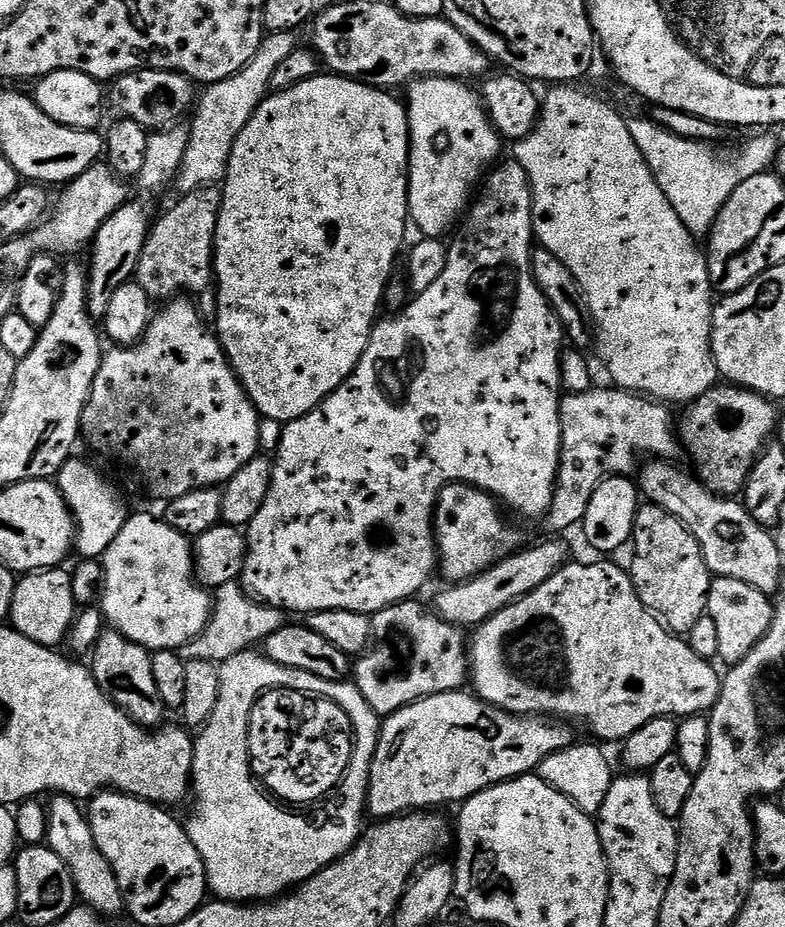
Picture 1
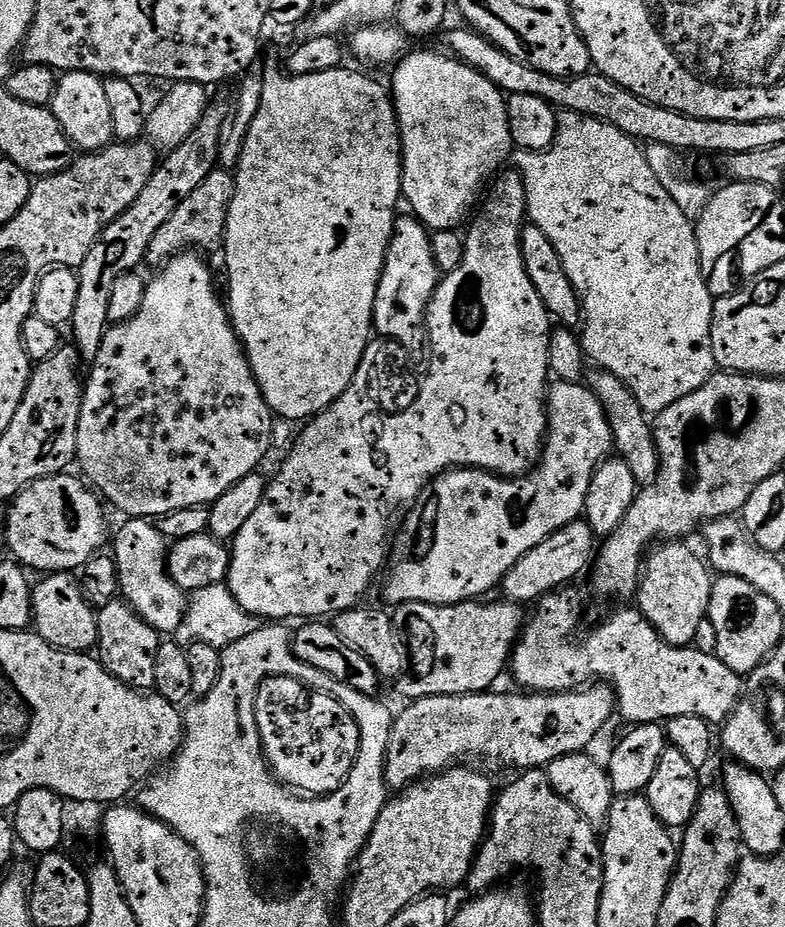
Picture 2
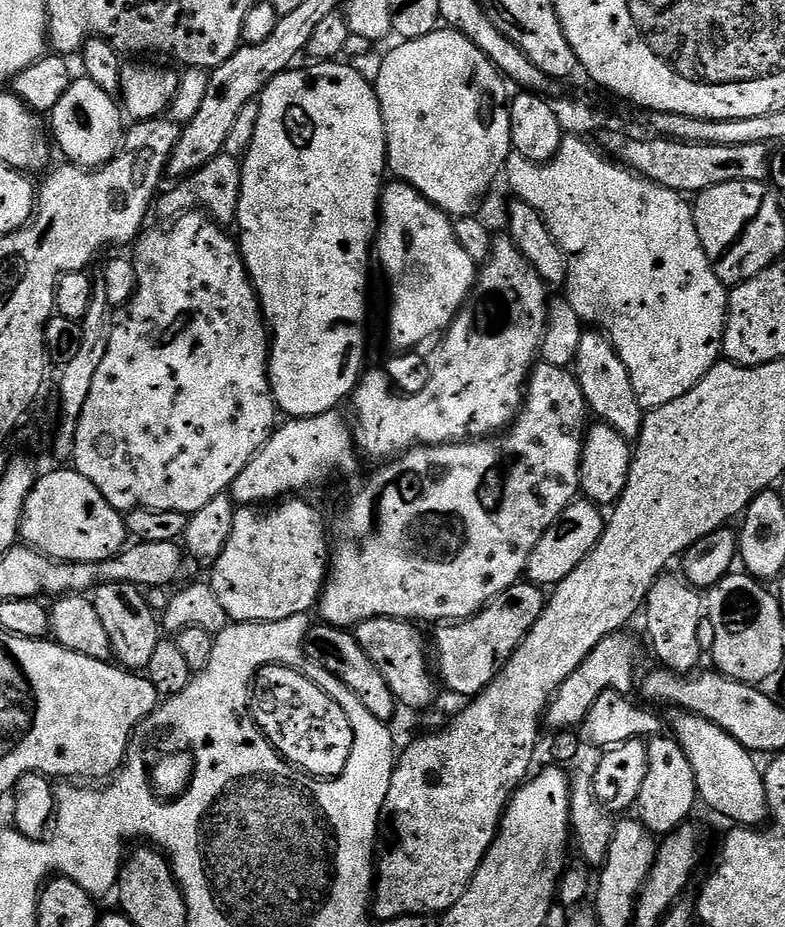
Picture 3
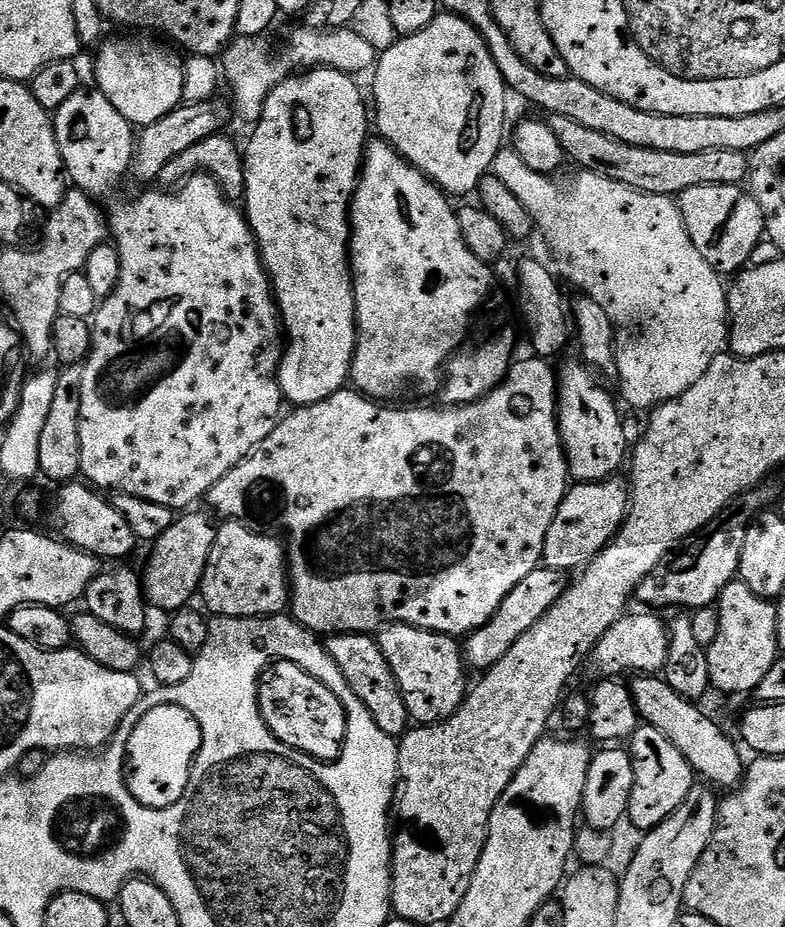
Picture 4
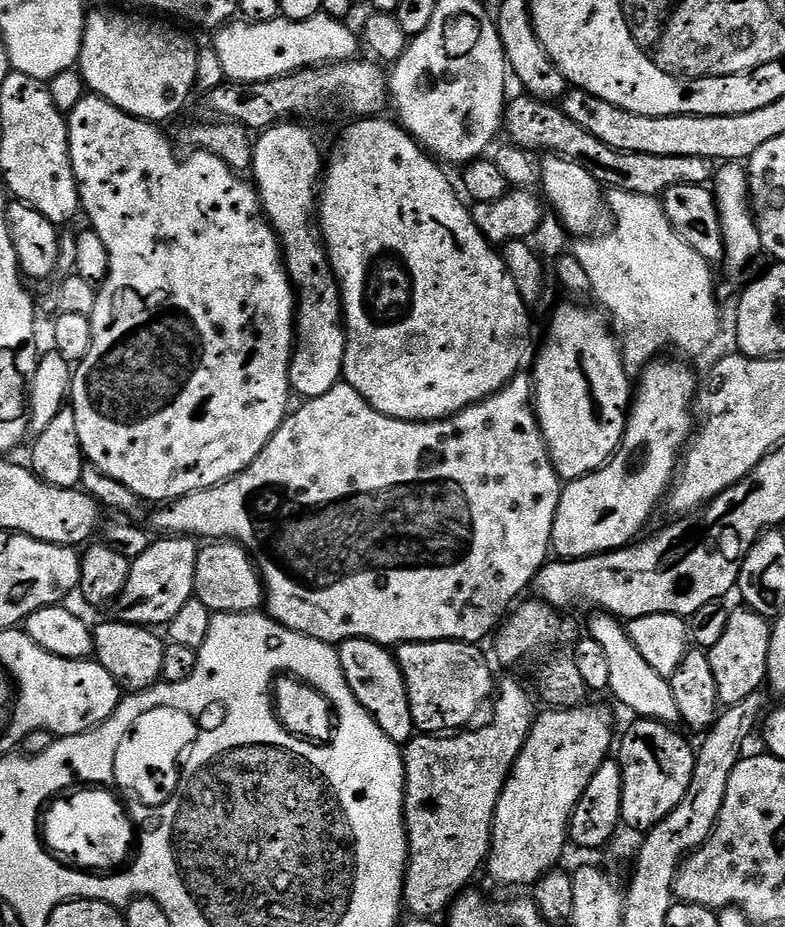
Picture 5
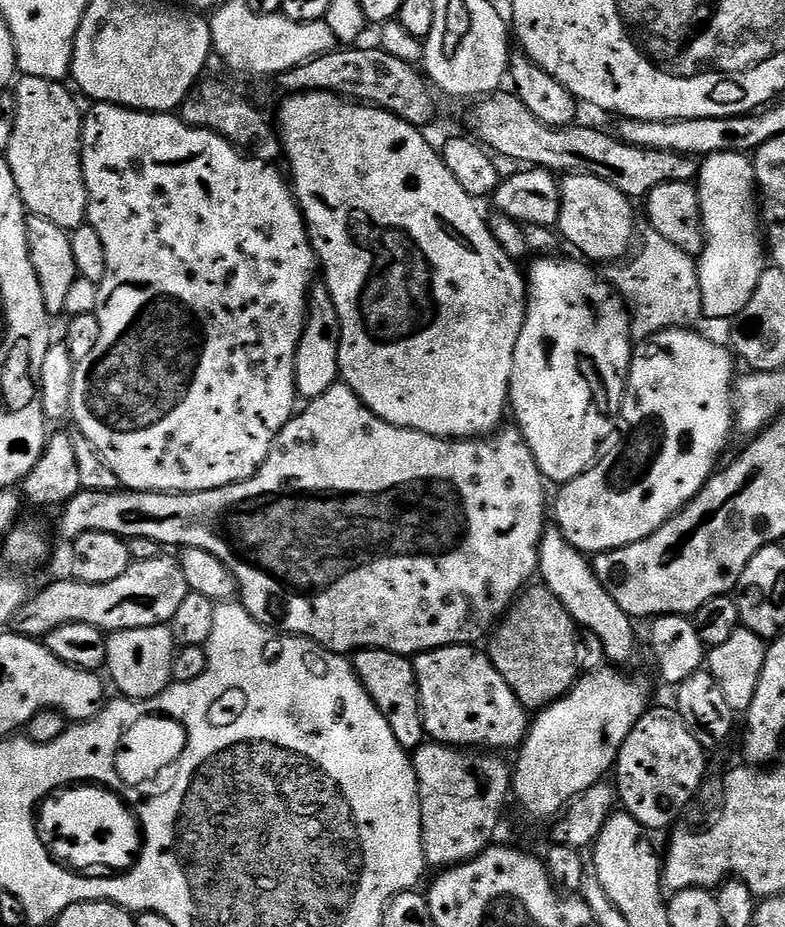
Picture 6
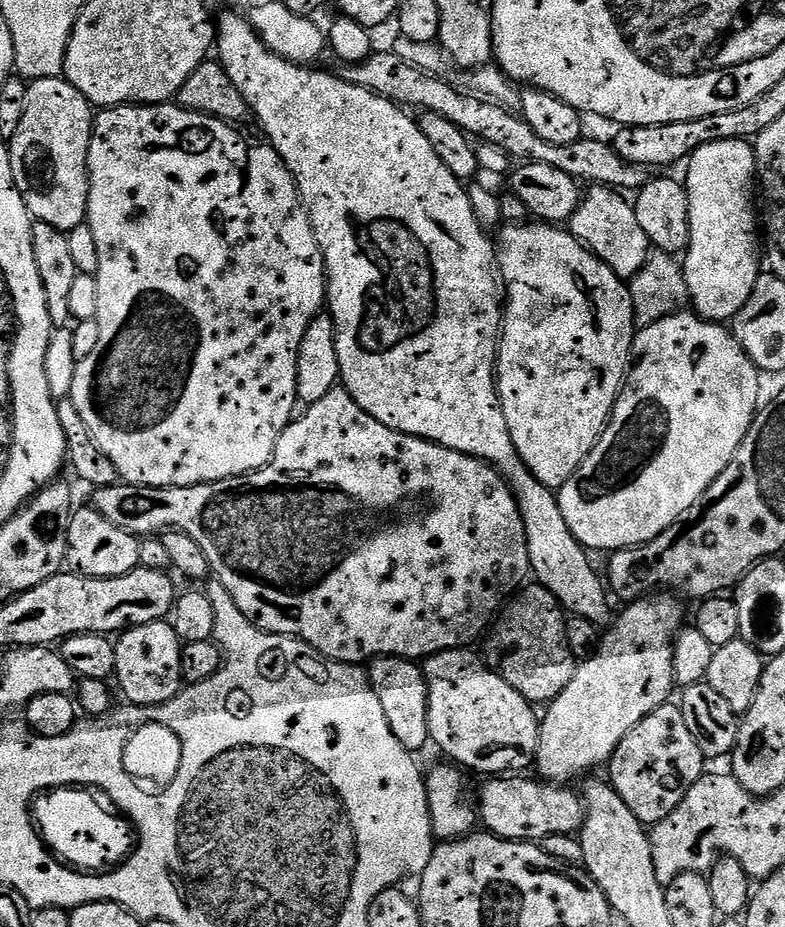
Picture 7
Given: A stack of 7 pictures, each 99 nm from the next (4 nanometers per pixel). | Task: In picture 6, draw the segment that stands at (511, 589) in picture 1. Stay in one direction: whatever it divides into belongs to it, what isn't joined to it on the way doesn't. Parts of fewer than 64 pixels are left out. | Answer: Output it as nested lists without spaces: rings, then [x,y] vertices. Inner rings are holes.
[[[691,327],[667,328],[633,347],[624,401],[620,403],[618,439],[587,472],[557,491],[560,493],[556,496],[555,527],[579,552],[613,552],[615,548],[647,540],[650,534],[685,508],[714,475],[712,463],[723,450],[728,435],[734,432],[737,361],[727,347],[724,349],[722,345],[707,340],[702,333],[692,331],[696,330]]]

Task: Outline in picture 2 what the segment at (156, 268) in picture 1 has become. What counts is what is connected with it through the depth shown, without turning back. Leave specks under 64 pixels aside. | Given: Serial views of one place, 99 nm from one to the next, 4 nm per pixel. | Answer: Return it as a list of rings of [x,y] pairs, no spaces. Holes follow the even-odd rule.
[[[217,166],[210,174],[206,174],[206,179],[194,189],[194,194],[190,194],[190,198],[183,200],[178,210],[174,210],[174,214],[166,218],[162,230],[158,230],[154,238],[150,238],[147,263],[163,266],[172,257],[189,250],[199,250],[204,254],[219,253],[224,242],[226,218],[230,210],[230,202],[234,198],[235,185],[235,175],[223,166]]]

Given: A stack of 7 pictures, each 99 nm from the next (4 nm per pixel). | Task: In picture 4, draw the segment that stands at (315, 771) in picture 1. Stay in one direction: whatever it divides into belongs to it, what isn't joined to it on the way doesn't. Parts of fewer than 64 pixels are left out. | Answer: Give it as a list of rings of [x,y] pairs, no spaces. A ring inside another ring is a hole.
[[[276,658],[276,670],[264,678],[255,700],[260,723],[265,724],[268,732],[276,732],[281,744],[320,766],[339,764],[347,732],[347,713],[343,702],[316,674],[302,674],[290,660]]]

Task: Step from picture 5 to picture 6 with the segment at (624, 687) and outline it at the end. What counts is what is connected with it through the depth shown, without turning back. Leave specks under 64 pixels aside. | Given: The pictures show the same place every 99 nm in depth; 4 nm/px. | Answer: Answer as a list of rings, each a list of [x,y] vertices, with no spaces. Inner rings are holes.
[[[548,526],[544,529],[544,537],[540,540],[540,566],[538,569],[539,579],[542,584],[554,592],[555,597],[566,606],[566,610],[573,616],[573,621],[585,632],[593,632],[596,640],[600,643],[600,648],[604,651],[605,661],[611,662],[616,666],[628,666],[632,659],[636,656],[636,628],[633,617],[626,614],[626,610],[622,610],[622,606],[618,606],[618,602],[614,602],[614,598],[610,598],[610,594],[606,594],[606,590],[598,578],[594,574],[589,557],[585,553],[579,552],[574,546],[570,546],[570,542],[566,542],[566,538],[560,533],[559,528]]]

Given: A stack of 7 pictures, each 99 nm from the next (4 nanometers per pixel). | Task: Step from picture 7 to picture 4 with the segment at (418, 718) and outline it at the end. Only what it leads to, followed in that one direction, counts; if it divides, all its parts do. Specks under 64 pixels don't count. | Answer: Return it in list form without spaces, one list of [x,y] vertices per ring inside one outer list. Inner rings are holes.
[[[337,632],[327,637],[326,647],[335,665],[342,670],[347,685],[354,690],[354,694],[358,696],[359,701],[366,706],[366,709],[370,710],[370,718],[374,718],[378,730],[395,738],[403,737],[410,727],[410,717],[406,710],[406,702],[402,698],[402,690],[394,678],[394,670],[390,670],[390,662],[386,662],[386,656],[380,649],[379,639],[362,632]]]

